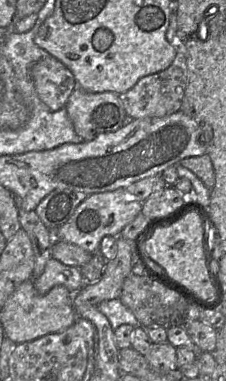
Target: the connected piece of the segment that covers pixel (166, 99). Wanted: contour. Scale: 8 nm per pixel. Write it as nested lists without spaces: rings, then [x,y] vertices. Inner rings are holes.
[[[177,50],[173,62],[167,69],[141,78],[130,90],[118,95],[118,98],[127,116],[133,120],[163,118],[181,110],[186,85],[186,57]]]

